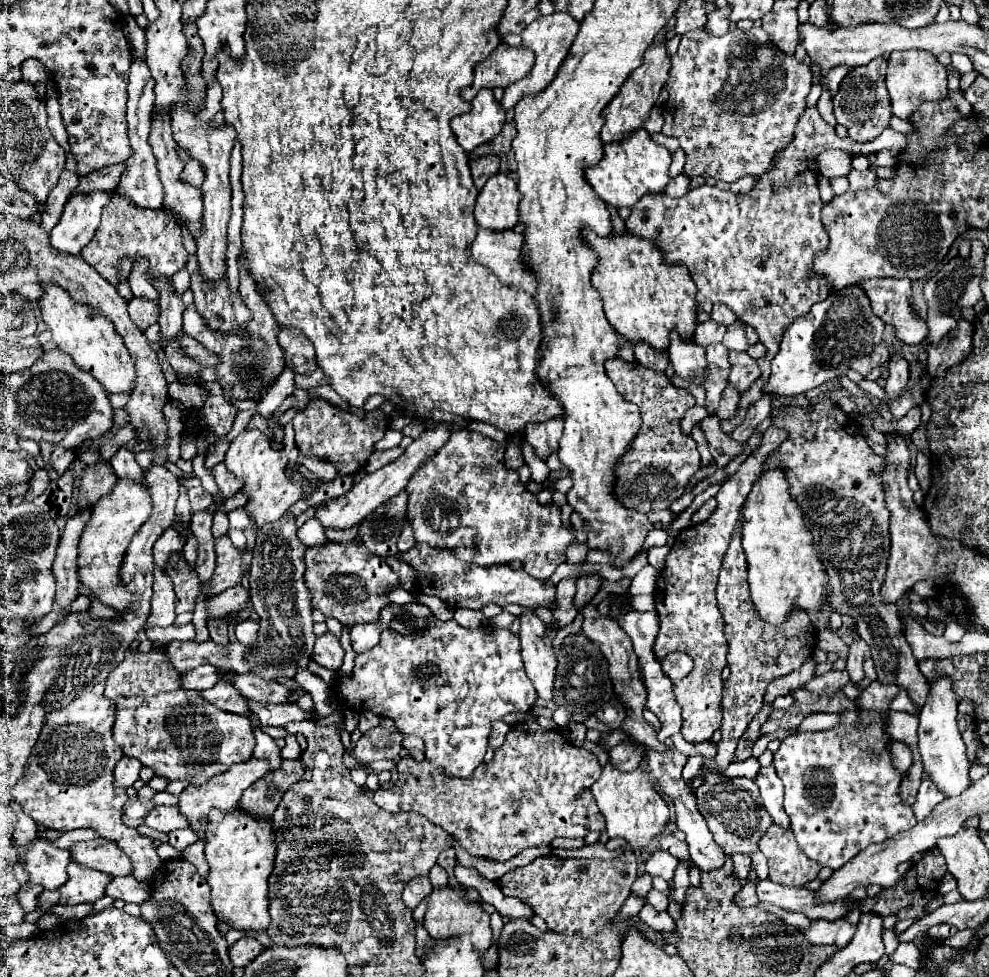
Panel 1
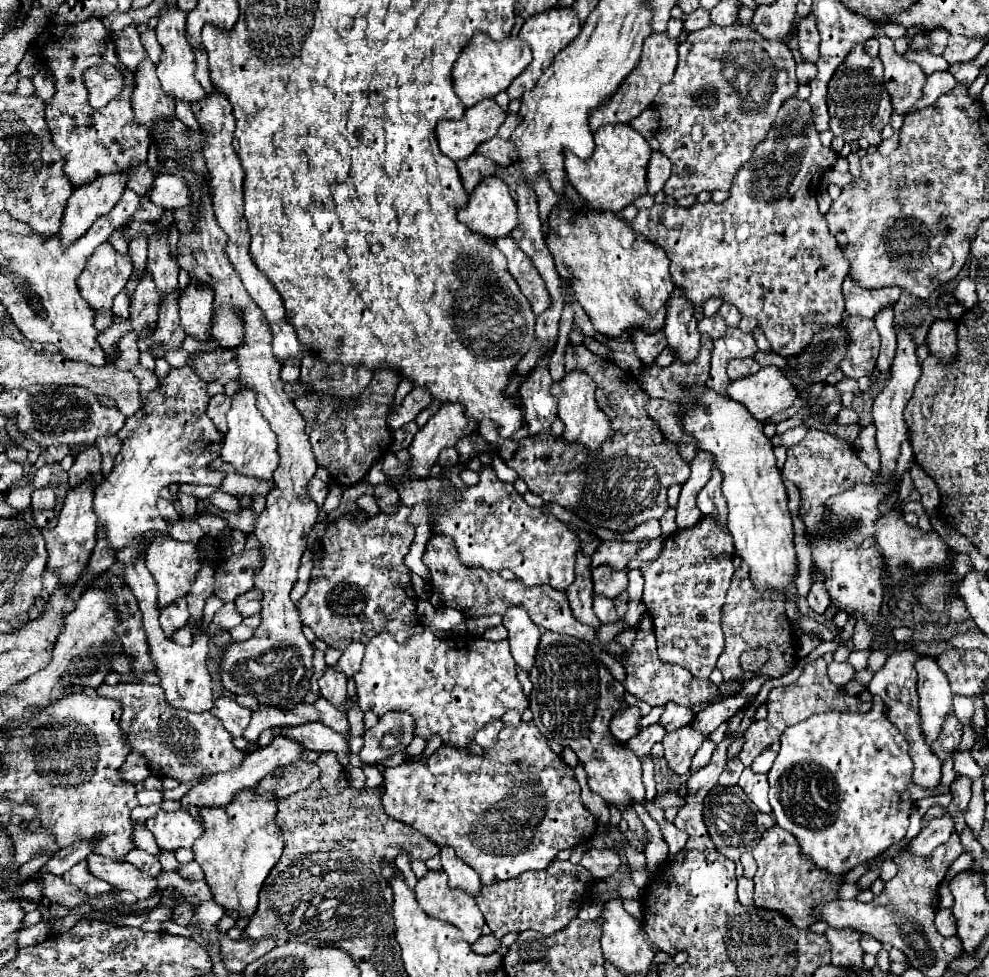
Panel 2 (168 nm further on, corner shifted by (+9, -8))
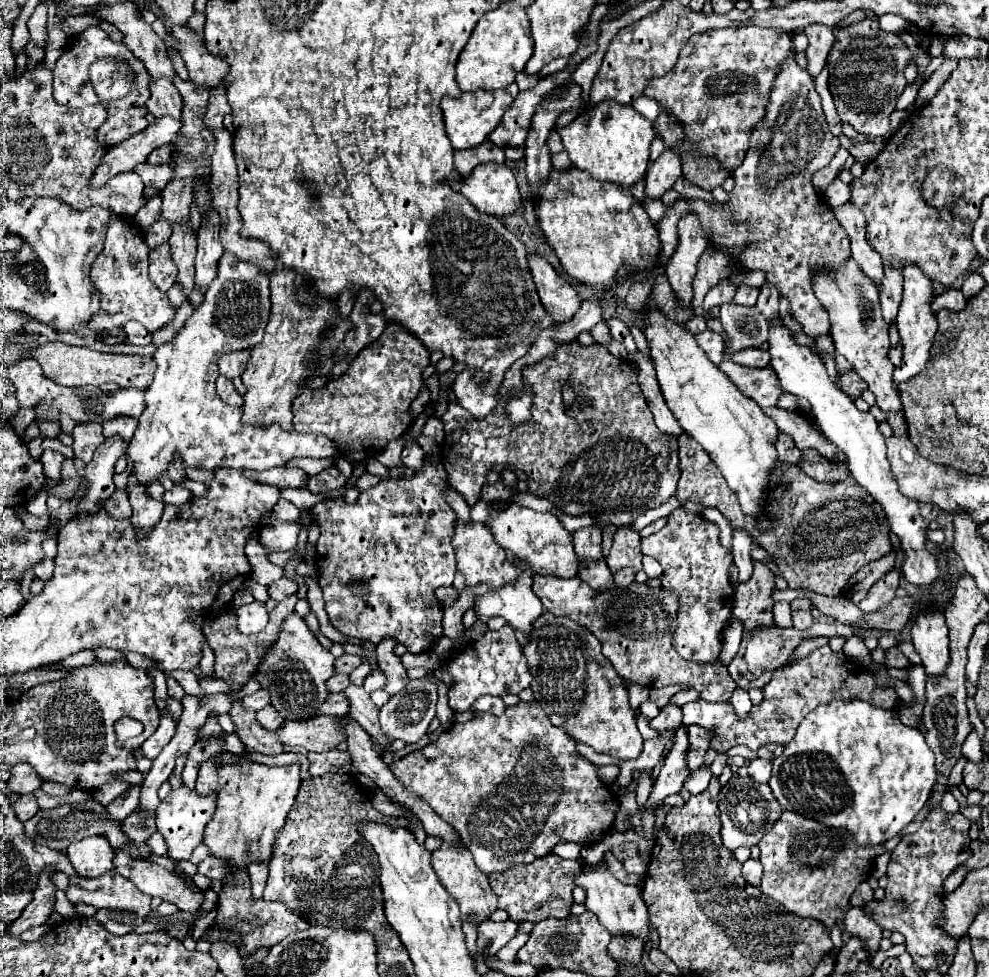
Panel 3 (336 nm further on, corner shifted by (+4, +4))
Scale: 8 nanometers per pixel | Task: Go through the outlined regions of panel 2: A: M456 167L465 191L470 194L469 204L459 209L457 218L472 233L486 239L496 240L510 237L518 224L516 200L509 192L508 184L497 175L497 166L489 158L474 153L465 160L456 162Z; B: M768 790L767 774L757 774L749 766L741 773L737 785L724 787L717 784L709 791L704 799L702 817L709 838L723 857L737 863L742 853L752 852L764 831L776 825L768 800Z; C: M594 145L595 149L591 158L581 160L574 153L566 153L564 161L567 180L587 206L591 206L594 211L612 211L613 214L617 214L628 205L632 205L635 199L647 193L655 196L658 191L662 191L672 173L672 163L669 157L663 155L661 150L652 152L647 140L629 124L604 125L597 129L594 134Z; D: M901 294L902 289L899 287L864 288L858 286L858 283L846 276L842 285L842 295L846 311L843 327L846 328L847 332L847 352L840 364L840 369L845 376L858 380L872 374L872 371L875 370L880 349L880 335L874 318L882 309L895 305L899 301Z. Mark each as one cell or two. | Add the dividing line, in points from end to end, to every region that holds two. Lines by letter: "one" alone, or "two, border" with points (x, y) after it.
A: two, border (496, 175), (486, 176), (470, 194)
B: two, border (738, 784), (745, 796), (759, 811), (771, 814)
C: two, border (652, 152), (646, 170), (646, 187), (648, 192)
D: two, border (846, 314), (860, 317), (873, 320)

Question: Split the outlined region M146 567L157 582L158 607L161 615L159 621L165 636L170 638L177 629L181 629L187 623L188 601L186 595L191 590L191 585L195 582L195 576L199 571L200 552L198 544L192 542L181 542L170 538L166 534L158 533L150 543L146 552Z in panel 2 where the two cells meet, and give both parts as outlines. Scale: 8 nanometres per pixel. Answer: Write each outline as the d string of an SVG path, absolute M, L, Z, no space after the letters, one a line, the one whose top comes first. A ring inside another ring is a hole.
M158 533L150 543L146 552L146 567L157 582L158 607L165 608L165 605L189 594L191 585L195 582L195 576L199 571L200 552L198 544L192 542L181 542L170 538L166 534Z
M186 596L173 601L172 604L165 605L165 608L160 608L160 611L159 621L161 628L165 636L170 638L173 632L181 629L187 623L189 612Z

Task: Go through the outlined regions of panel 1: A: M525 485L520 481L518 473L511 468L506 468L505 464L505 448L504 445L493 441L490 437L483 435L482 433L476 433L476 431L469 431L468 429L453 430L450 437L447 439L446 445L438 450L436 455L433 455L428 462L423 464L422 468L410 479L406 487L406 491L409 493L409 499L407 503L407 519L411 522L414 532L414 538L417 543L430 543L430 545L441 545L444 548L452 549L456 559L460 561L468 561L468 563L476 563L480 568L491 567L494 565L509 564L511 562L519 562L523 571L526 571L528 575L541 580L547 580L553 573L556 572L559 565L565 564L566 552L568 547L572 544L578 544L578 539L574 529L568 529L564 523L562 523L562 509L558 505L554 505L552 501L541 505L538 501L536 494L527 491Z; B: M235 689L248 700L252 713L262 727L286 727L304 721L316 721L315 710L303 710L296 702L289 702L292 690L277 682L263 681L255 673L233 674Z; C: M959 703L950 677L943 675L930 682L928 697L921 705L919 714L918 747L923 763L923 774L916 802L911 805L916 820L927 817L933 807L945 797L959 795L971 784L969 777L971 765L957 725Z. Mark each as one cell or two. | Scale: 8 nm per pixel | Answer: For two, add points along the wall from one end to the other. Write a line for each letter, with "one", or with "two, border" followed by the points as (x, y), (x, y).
A: one
B: two, border (248, 700), (264, 704), (289, 702)
C: two, border (923, 770), (934, 783), (945, 796)

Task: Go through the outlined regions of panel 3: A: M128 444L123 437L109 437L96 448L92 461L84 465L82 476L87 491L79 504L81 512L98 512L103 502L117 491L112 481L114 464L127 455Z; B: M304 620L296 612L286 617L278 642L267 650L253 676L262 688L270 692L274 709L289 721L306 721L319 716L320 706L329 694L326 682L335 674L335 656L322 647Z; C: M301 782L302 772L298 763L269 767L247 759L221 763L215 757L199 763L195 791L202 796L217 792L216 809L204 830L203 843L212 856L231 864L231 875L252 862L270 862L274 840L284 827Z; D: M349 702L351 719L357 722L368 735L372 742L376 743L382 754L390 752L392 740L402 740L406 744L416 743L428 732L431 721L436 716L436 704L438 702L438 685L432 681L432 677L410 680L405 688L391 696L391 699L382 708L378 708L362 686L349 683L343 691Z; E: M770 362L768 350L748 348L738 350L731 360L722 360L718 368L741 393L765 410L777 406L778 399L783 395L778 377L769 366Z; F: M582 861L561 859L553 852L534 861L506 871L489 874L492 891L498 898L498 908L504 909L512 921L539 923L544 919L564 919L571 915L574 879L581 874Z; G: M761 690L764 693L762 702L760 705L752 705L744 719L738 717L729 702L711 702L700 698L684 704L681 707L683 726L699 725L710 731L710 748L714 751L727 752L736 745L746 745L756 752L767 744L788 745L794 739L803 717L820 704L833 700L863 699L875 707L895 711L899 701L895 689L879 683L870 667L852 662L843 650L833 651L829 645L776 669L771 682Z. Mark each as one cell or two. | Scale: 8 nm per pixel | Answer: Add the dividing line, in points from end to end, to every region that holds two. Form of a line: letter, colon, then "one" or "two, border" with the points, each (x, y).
A: one
B: one
C: one
D: two, border (379, 709), (378, 723), (380, 730), (385, 737), (391, 740)
E: two, border (731, 360), (738, 364), (752, 367), (761, 368), (768, 366)
F: one
G: one

